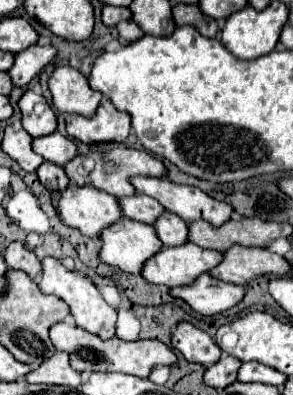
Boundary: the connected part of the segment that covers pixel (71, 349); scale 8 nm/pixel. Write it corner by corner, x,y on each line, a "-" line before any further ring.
60,321
50,329
50,339
54,343
54,347
58,351
68,351
70,359
72,359
72,367
76,367
78,371
120,371
120,373
128,373
128,375
136,375
146,379
154,367
164,365
164,367
172,367
178,363
178,357
174,355
174,351
170,347
166,347
162,341
156,339
148,339
148,341
122,341
122,339
108,339
102,341
100,337
80,329
76,323
70,321

